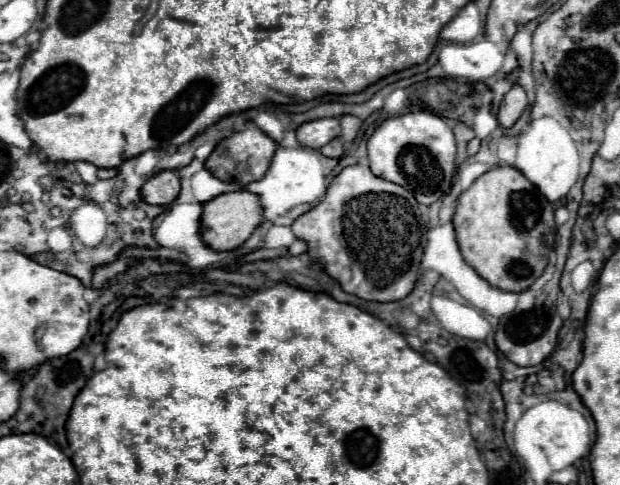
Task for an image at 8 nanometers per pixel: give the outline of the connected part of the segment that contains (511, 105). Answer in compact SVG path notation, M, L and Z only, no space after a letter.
M513 85L511 91L503 97L503 103L497 113L501 127L511 127L519 119L525 107L527 107L527 93L523 91L521 85Z

